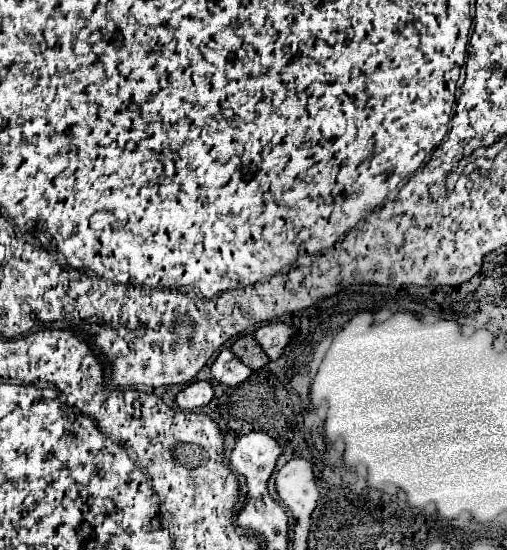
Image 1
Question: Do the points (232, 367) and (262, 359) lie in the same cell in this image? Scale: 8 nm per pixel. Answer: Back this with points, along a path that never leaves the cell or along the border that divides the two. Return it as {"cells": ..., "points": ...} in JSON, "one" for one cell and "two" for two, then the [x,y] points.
{"cells":"two","points":[[229,347],[229,349],[233,353],[235,353],[236,358],[239,358],[240,362],[243,362],[246,366],[252,368],[253,371]]}

